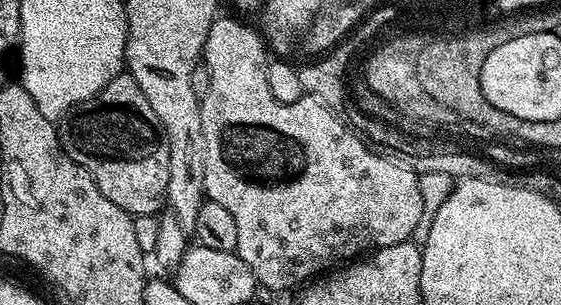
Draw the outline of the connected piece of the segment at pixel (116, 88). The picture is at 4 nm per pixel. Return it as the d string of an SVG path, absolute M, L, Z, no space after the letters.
M129 74L112 78L100 94L77 104L57 121L56 127L68 158L88 170L100 194L104 194L108 202L116 202L120 210L133 217L158 216L163 211L168 186L168 138L164 134L164 126L160 126L160 118L156 118L152 106L148 106L148 98L144 98L144 90L136 86Z

